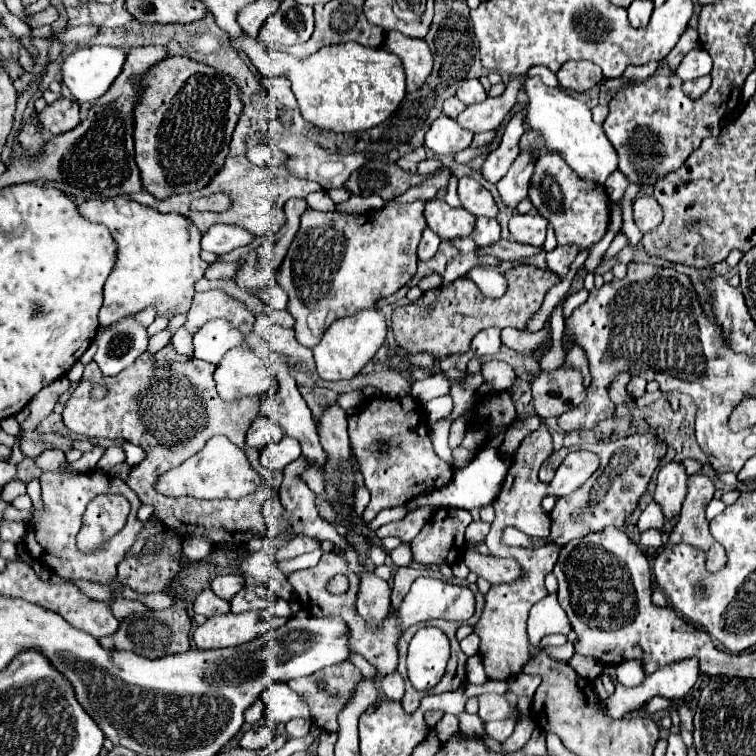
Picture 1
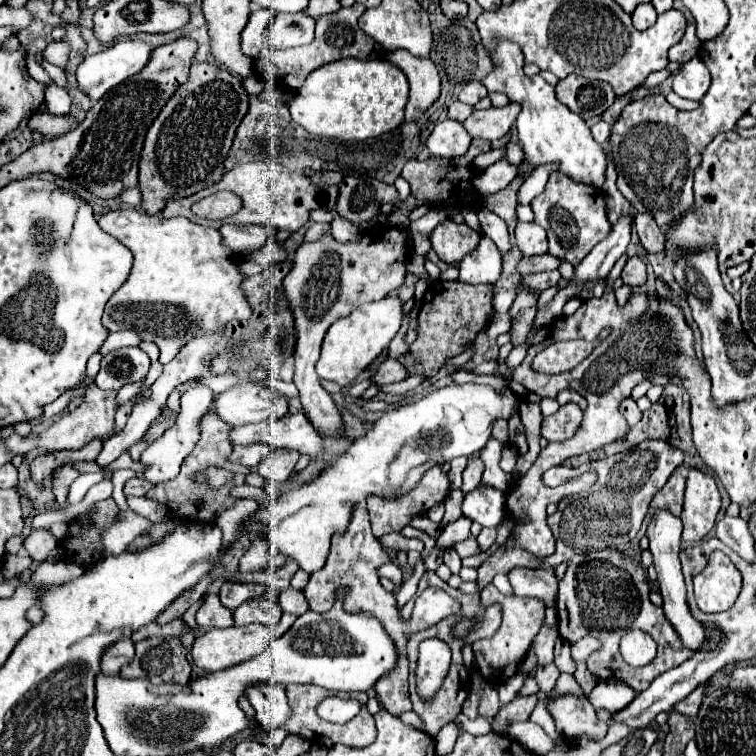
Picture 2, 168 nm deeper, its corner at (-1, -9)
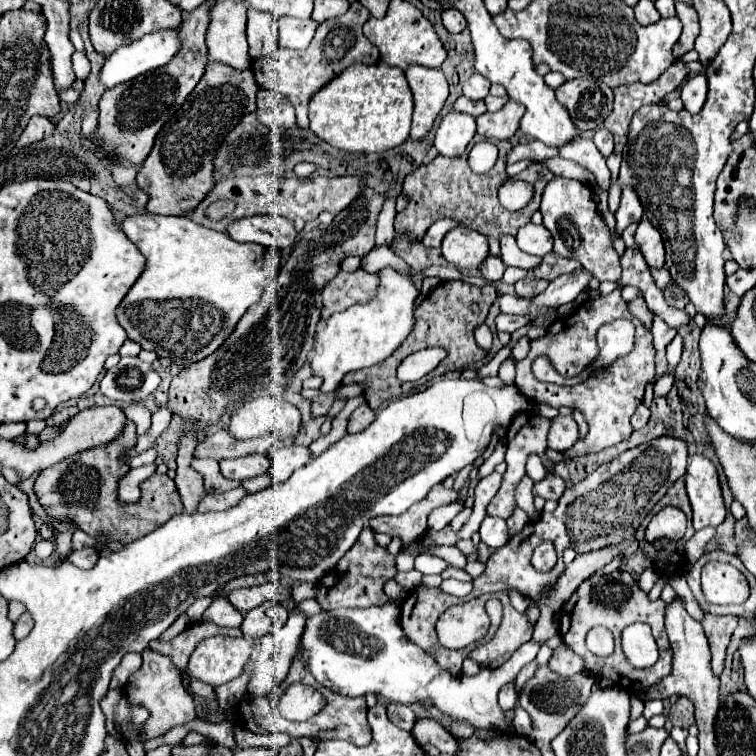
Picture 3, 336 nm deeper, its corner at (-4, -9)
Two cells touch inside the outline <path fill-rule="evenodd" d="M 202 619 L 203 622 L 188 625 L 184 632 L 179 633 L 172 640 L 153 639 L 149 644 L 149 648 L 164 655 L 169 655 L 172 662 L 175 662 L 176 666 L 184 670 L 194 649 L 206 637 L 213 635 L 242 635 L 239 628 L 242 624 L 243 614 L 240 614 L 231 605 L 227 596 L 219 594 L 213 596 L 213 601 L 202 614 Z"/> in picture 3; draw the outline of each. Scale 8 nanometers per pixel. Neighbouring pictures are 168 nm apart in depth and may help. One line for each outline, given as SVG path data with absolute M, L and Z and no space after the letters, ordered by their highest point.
M215 595L211 605L202 614L203 622L210 622L226 628L240 628L243 614L228 601L227 596Z
M196 622L188 625L184 632L179 633L172 640L153 639L149 648L169 655L172 662L184 670L196 646L206 637L213 635L239 636L242 635L242 632L239 628L219 627L219 625L210 622Z

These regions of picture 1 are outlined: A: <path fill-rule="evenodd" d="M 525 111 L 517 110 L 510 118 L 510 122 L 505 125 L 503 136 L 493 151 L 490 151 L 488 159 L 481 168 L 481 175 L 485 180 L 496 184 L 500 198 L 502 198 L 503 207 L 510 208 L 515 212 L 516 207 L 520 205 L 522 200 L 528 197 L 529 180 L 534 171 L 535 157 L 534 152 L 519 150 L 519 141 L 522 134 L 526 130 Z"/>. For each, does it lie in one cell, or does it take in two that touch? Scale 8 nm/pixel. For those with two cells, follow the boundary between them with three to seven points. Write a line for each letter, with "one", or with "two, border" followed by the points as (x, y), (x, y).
A: two, border (521, 151), (503, 176), (495, 183)

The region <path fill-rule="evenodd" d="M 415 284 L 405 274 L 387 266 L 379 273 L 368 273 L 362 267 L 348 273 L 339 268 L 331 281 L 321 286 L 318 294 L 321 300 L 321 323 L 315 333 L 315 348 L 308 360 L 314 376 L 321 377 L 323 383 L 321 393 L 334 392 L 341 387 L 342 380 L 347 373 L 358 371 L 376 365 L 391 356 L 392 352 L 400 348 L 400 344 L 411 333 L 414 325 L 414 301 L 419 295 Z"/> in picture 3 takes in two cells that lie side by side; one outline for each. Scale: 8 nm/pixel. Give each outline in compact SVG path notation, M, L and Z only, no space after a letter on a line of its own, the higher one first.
M387 266L379 271L380 285L376 296L366 304L354 304L345 311L333 313L328 321L322 323L315 333L315 348L308 360L314 376L321 377L323 383L321 393L334 392L341 387L342 380L347 373L358 371L376 365L391 356L392 352L400 348L400 344L411 333L414 325L413 312L414 301L419 295L415 284L405 274L401 274L394 268Z
M362 267L348 273L339 268L331 281L321 286L318 294L321 300L321 323L330 319L333 313L345 311L354 304L366 304L373 299L380 285L379 273L368 273Z

